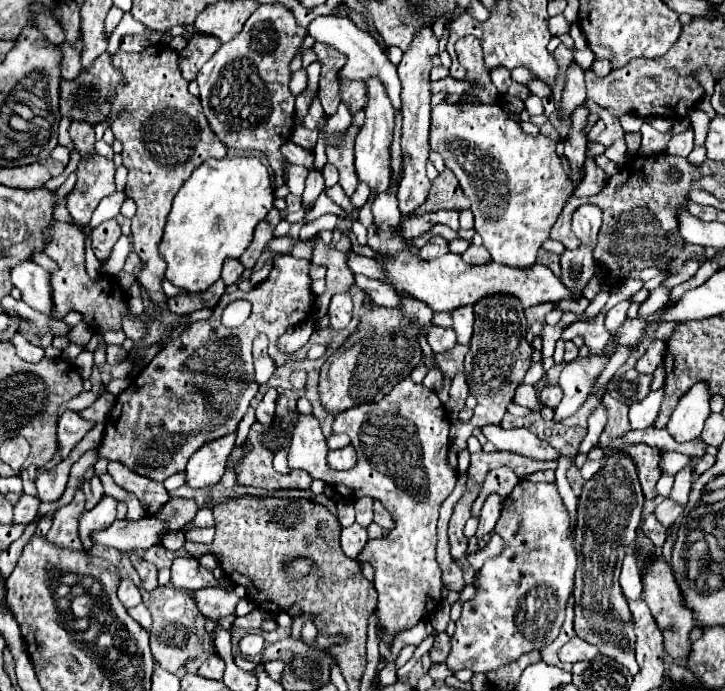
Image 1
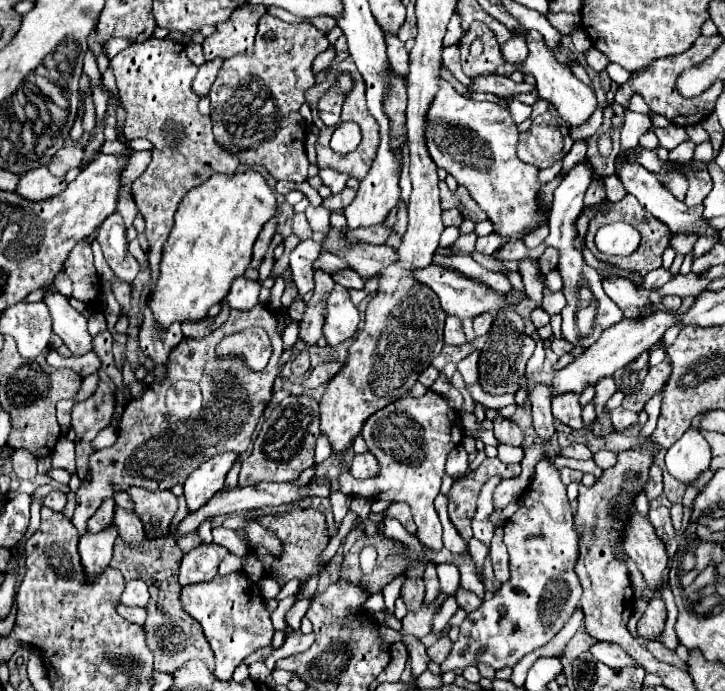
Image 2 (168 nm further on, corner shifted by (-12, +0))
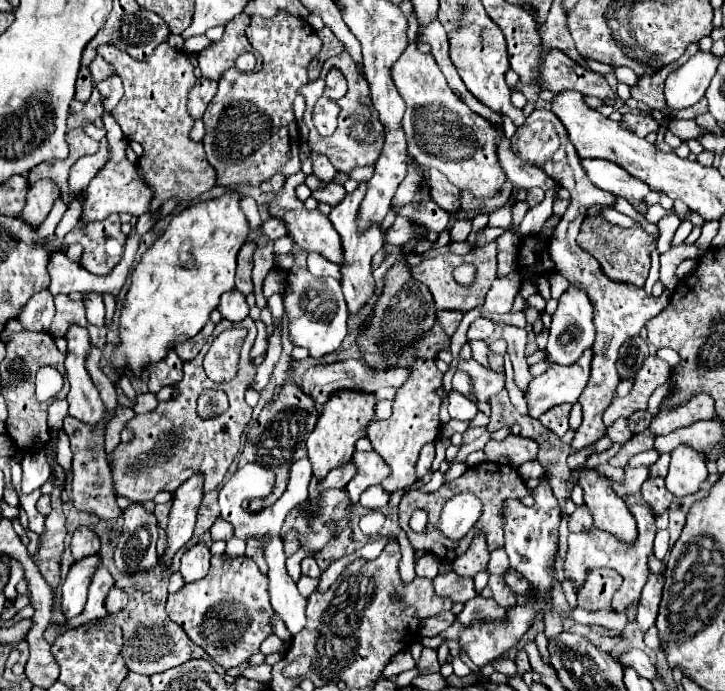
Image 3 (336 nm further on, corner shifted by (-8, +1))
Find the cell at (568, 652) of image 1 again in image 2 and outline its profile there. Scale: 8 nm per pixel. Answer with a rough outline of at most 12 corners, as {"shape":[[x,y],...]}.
{"shape":[[596,642],[590,652],[612,668],[640,666],[610,642]]}

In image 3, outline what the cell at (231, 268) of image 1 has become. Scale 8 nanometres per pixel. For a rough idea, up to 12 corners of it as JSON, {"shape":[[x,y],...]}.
{"shape":[[240,291],[220,297],[218,311],[228,321],[248,317],[248,303]]}

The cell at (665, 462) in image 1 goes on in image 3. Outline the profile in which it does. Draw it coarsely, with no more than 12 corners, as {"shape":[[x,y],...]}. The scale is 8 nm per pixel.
{"shape":[[688,445],[670,455],[668,491],[696,493],[708,477],[706,459]]}

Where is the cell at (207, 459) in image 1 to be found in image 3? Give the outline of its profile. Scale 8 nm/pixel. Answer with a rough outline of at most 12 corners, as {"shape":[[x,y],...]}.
{"shape":[[204,475],[184,481],[172,501],[168,549],[172,555],[192,537],[204,497]]}

